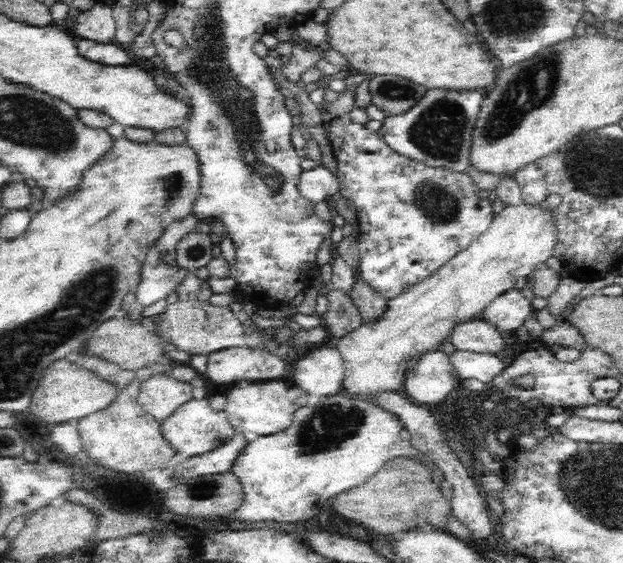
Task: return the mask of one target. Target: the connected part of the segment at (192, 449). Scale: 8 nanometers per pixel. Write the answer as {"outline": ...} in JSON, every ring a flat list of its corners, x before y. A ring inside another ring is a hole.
{"outline":[[204,398,201,400,192,399,181,404,174,412,170,413,170,416,162,420,160,433,176,454,190,457,218,448,224,440,232,438,235,431,229,423,228,415,224,411,214,412,209,399]]}

